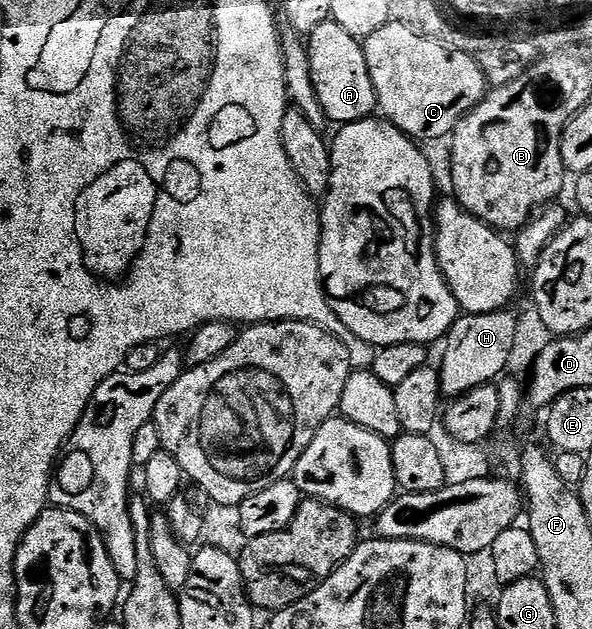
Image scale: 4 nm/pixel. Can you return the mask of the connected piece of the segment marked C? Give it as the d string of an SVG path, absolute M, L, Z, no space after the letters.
M392 20L384 28L380 28L380 32L372 32L372 36L365 38L362 51L368 60L368 76L372 76L372 88L376 92L377 109L381 117L400 128L400 132L404 132L409 138L423 143L434 142L437 138L449 139L462 117L481 104L488 93L484 72L475 55L441 46L439 42L426 38L402 22Z

